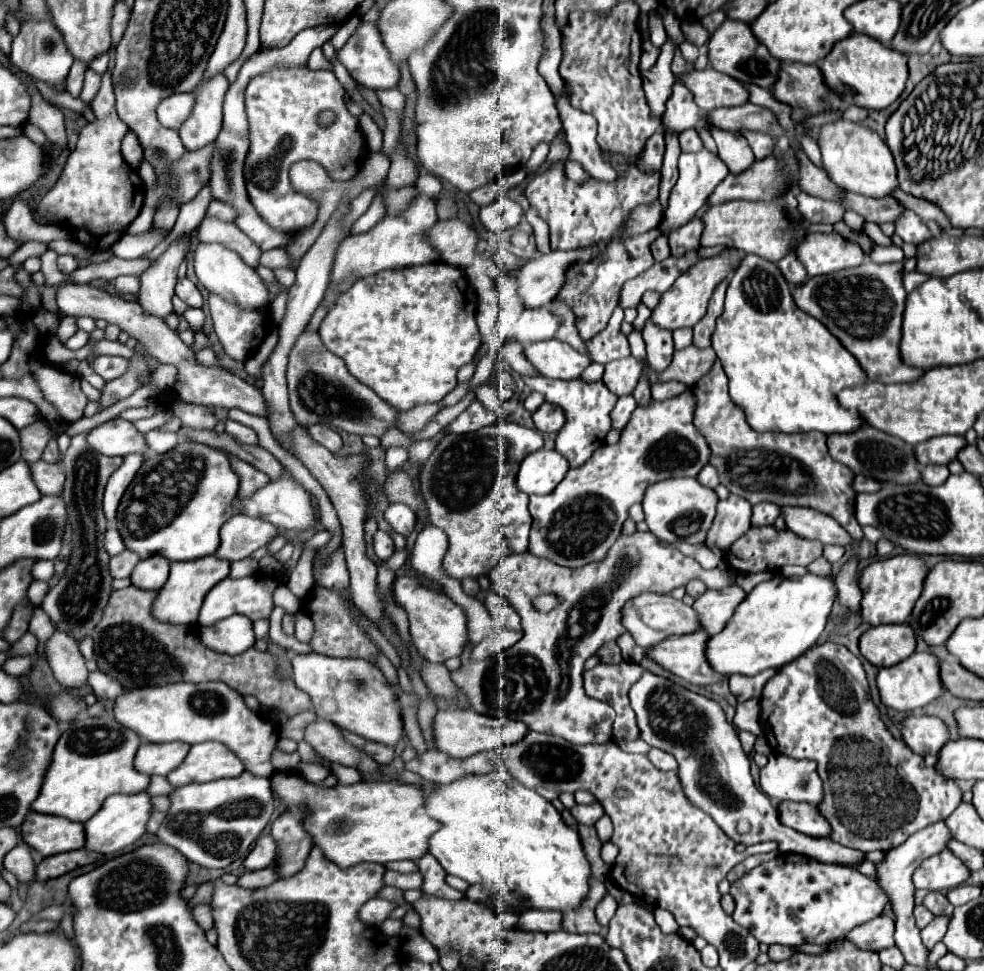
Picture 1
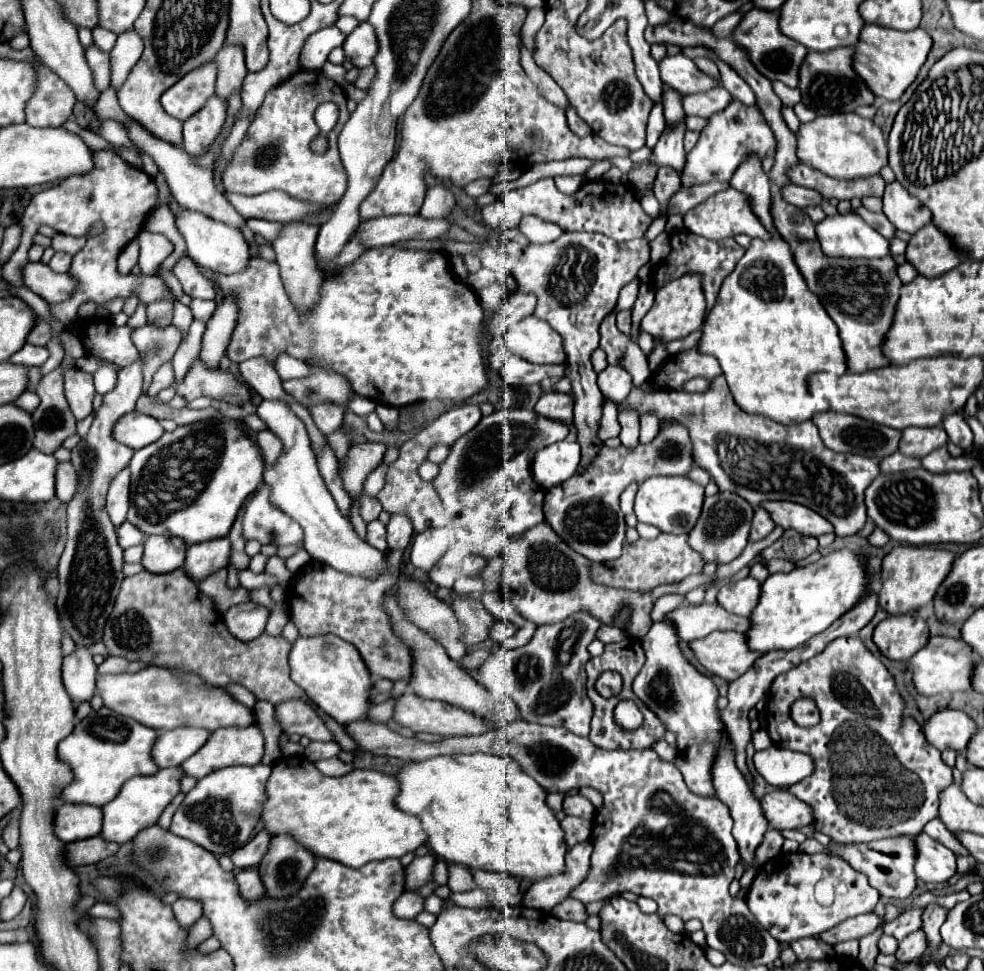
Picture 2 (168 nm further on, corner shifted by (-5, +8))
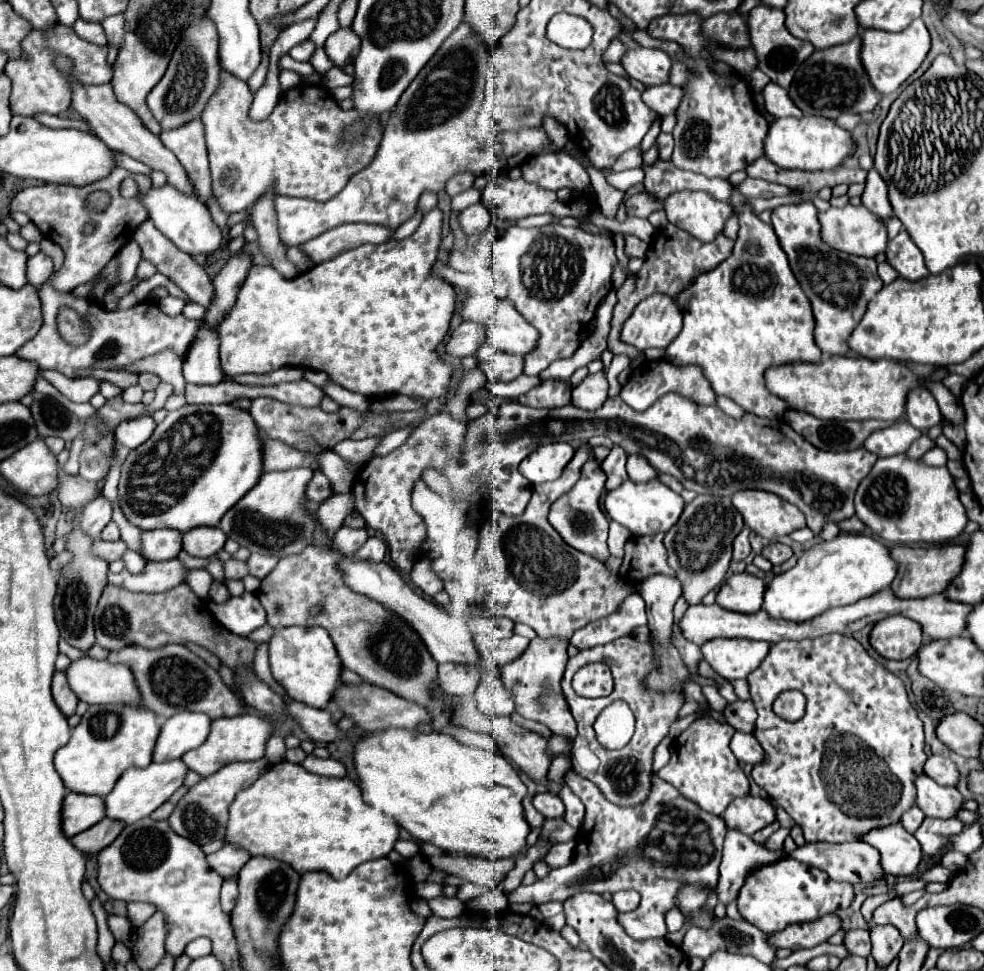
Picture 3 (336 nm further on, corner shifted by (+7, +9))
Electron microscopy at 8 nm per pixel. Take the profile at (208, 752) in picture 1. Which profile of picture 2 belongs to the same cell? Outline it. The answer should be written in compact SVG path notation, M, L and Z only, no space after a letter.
M257 724L245 726L245 728L219 728L211 734L209 742L191 758L187 758L187 762L183 762L183 770L187 776L193 778L203 778L219 768L227 768L227 766L235 766L235 764L259 764L265 752L265 740L263 734L259 730Z

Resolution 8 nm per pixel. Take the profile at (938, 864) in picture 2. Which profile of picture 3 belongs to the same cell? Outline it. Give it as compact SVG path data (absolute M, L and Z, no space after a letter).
M901 823L899 825L889 825L887 829L873 829L873 833L863 835L861 841L865 841L865 839L867 839L867 843L871 843L873 847L879 849L883 869L887 869L887 873L891 873L895 877L911 877L911 875L917 873L919 865L923 863L923 851L921 851L919 841L911 833L907 833Z

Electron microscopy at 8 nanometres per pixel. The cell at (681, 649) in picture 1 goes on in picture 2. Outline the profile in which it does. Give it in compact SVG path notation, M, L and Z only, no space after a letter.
M713 632L705 638L693 640L691 648L709 672L729 682L745 674L755 660L763 656L755 654L755 650L747 646L747 636L739 632Z

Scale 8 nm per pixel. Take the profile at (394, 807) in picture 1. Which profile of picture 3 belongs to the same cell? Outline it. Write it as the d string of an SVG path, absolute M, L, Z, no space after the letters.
M279 761L271 765L251 787L243 789L229 807L227 843L247 849L251 855L273 855L289 863L297 873L327 871L335 879L347 877L357 865L387 857L399 839L399 825L379 809L363 801L359 783L349 777L323 777L305 771L297 763Z

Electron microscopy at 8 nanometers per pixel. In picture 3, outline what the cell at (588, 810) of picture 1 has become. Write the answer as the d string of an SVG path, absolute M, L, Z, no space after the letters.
M543 791L543 793L537 793L533 797L533 805L539 813L543 813L545 819L557 819L557 817L563 817L565 815L565 805L563 801L559 799L559 795L553 795L549 791Z

